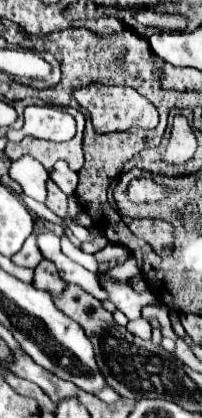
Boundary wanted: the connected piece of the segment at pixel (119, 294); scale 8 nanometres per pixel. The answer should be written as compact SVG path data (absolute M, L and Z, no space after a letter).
M98 276L100 286L108 292L110 302L128 316L128 320L134 320L140 316L140 310L148 304L152 304L152 294L150 292L136 292L132 286L128 286L126 282L110 282Z

